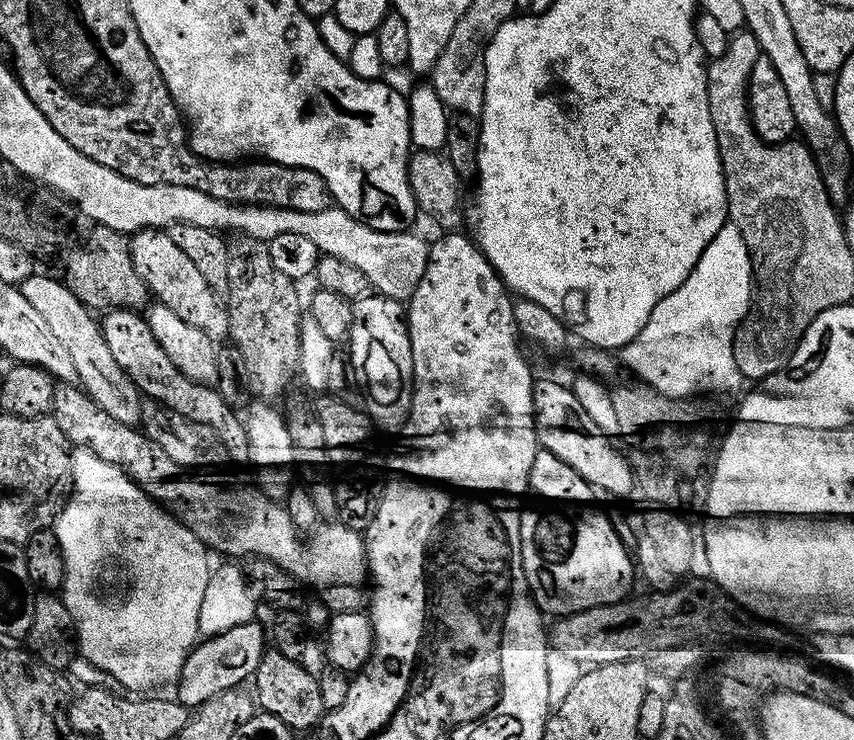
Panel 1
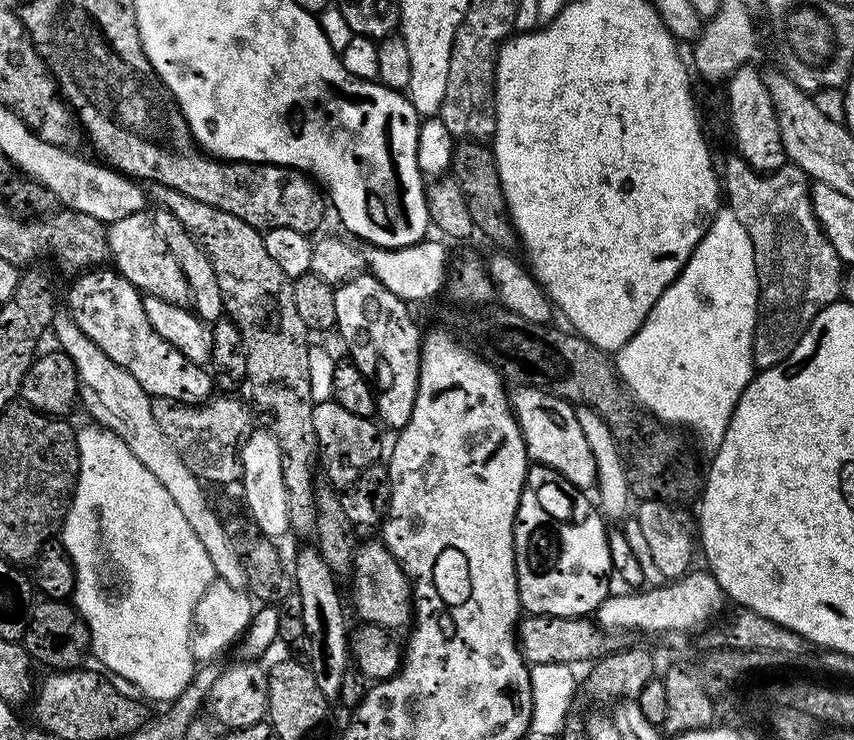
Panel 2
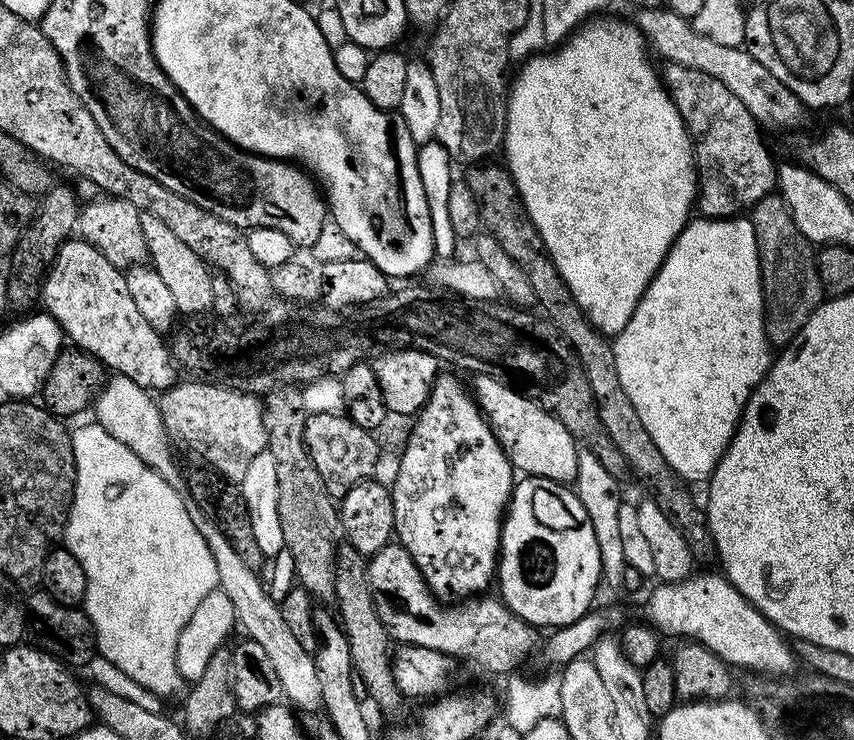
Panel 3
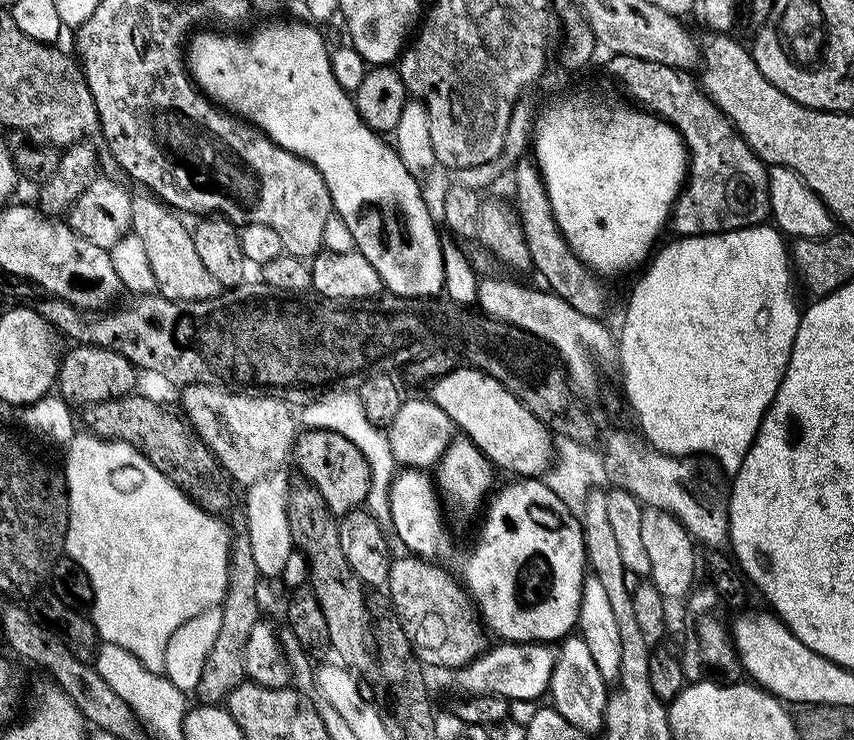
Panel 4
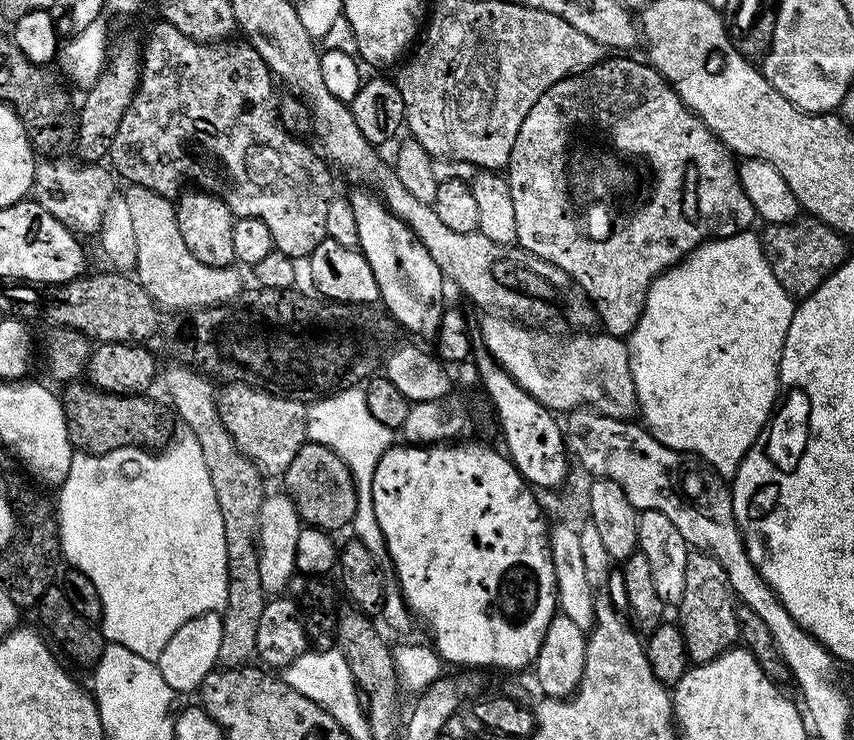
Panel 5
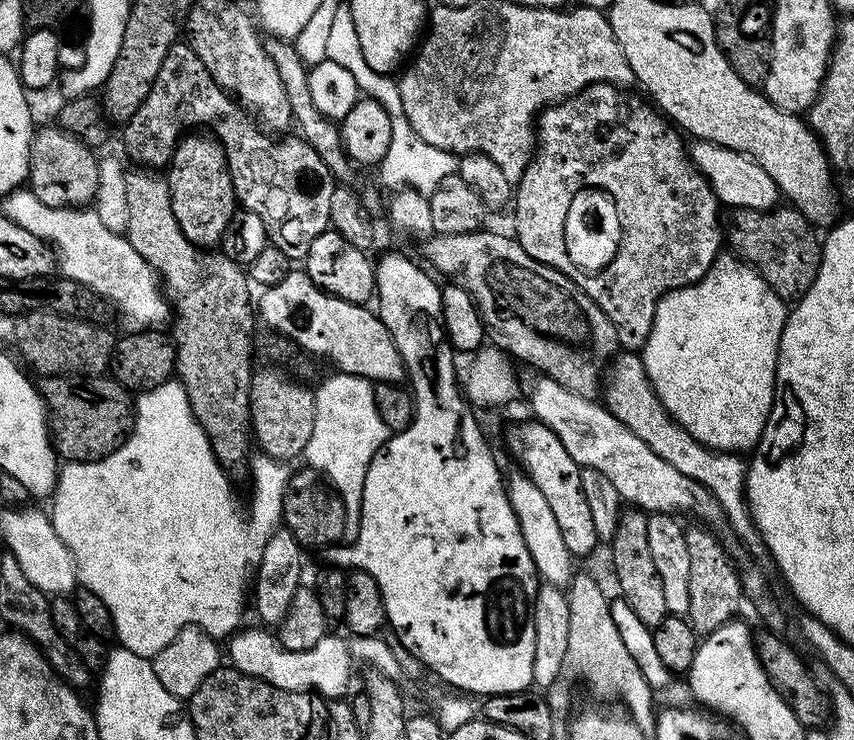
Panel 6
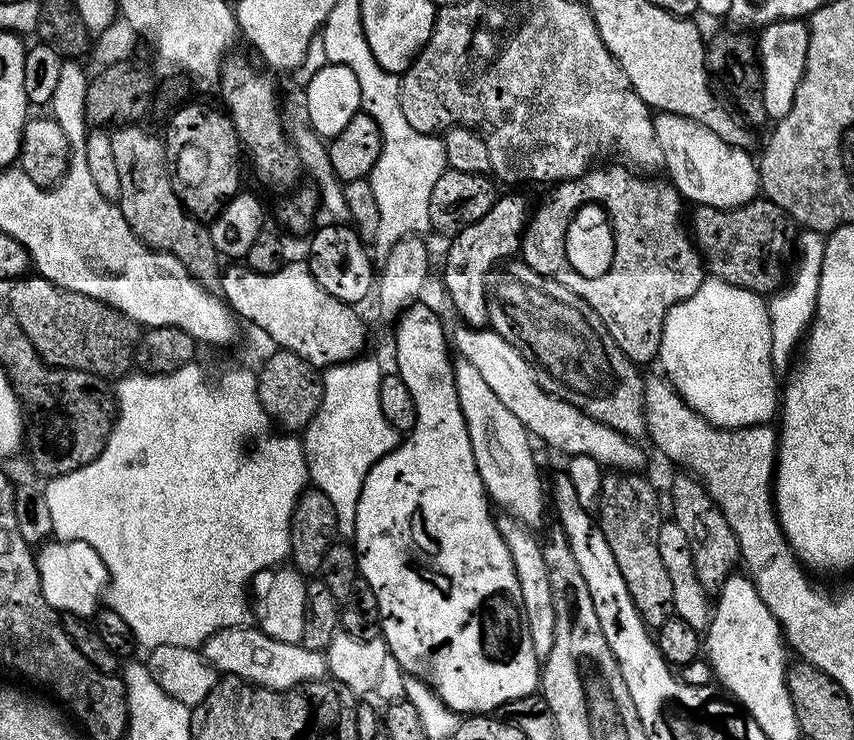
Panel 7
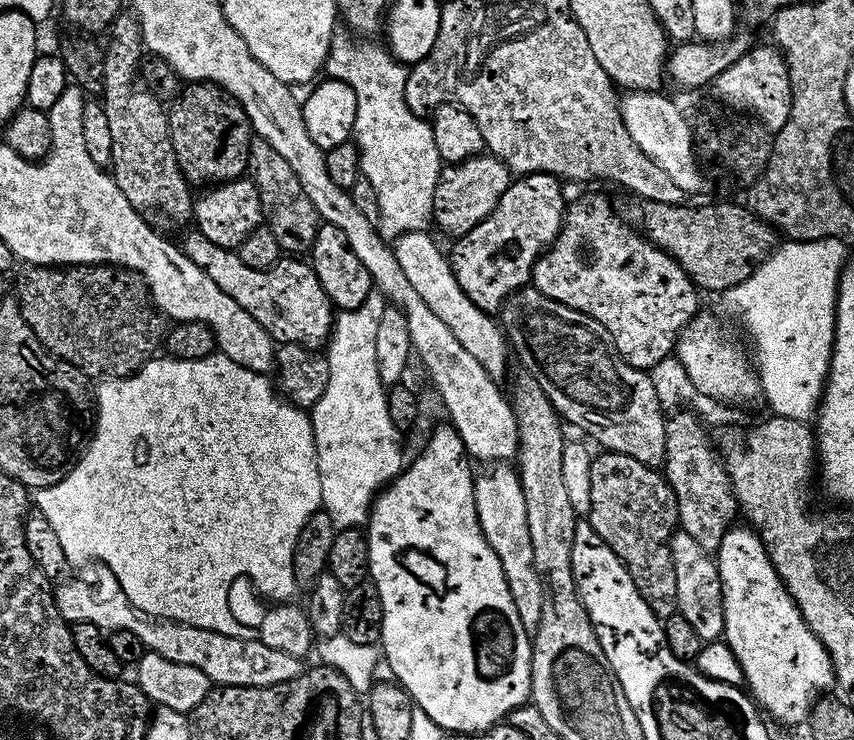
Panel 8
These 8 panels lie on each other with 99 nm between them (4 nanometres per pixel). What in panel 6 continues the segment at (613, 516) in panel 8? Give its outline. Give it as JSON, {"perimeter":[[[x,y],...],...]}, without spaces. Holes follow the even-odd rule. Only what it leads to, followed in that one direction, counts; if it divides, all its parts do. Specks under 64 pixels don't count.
{"perimeter":[[[628,506],[623,509],[618,518],[618,526],[614,530],[610,541],[612,547],[612,564],[616,567],[616,580],[620,583],[619,595],[629,604],[630,609],[638,616],[639,621],[648,628],[653,629],[662,623],[670,615],[666,606],[666,597],[662,586],[662,577],[658,574],[657,567],[654,566],[654,557],[650,554],[650,542],[648,542],[648,521],[649,513],[635,507]]]}

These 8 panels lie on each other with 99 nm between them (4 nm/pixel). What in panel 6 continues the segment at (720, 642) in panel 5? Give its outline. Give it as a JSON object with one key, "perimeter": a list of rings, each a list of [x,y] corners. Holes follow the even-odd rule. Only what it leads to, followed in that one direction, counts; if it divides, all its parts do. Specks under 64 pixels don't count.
{"perimeter":[[[696,526],[700,528],[685,527],[686,546],[690,553],[690,610],[687,619],[692,622],[692,629],[698,634],[707,634],[718,630],[722,625],[737,615],[740,608],[740,600],[745,599],[744,586],[741,573],[736,573],[736,568],[732,565],[732,556],[724,549],[724,544],[715,536],[713,529],[708,526]]]}

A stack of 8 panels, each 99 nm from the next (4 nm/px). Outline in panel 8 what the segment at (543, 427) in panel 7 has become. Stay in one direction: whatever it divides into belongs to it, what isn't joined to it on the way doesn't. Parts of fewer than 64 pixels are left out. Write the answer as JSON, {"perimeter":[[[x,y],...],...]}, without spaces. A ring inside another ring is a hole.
{"perimeter":[[[427,231],[411,232],[401,236],[395,241],[394,251],[398,258],[398,266],[402,266],[402,274],[410,278],[410,286],[418,290],[422,302],[446,322],[446,327],[453,332],[454,338],[467,350],[478,362],[482,362],[482,370],[490,374],[494,381],[503,381],[504,371],[508,368],[508,356],[510,357],[510,345],[497,321],[489,313],[484,312],[458,286],[454,278],[454,270],[449,257],[440,253],[440,248],[428,237]]]}

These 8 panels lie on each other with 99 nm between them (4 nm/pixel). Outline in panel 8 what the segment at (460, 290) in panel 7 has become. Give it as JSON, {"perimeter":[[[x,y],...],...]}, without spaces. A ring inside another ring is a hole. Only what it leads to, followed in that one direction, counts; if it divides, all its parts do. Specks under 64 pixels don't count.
{"perimeter":[[[532,172],[528,176],[513,179],[492,213],[482,218],[482,222],[478,222],[474,230],[470,230],[453,243],[456,245],[453,246],[452,252],[450,251],[450,263],[454,270],[454,278],[458,286],[462,286],[466,298],[474,302],[474,306],[489,314],[499,313],[500,305],[521,283],[520,272],[531,273],[536,259],[554,242],[554,238],[564,226],[566,211],[566,199],[564,200],[564,192],[560,187],[561,181],[545,172]]]}

